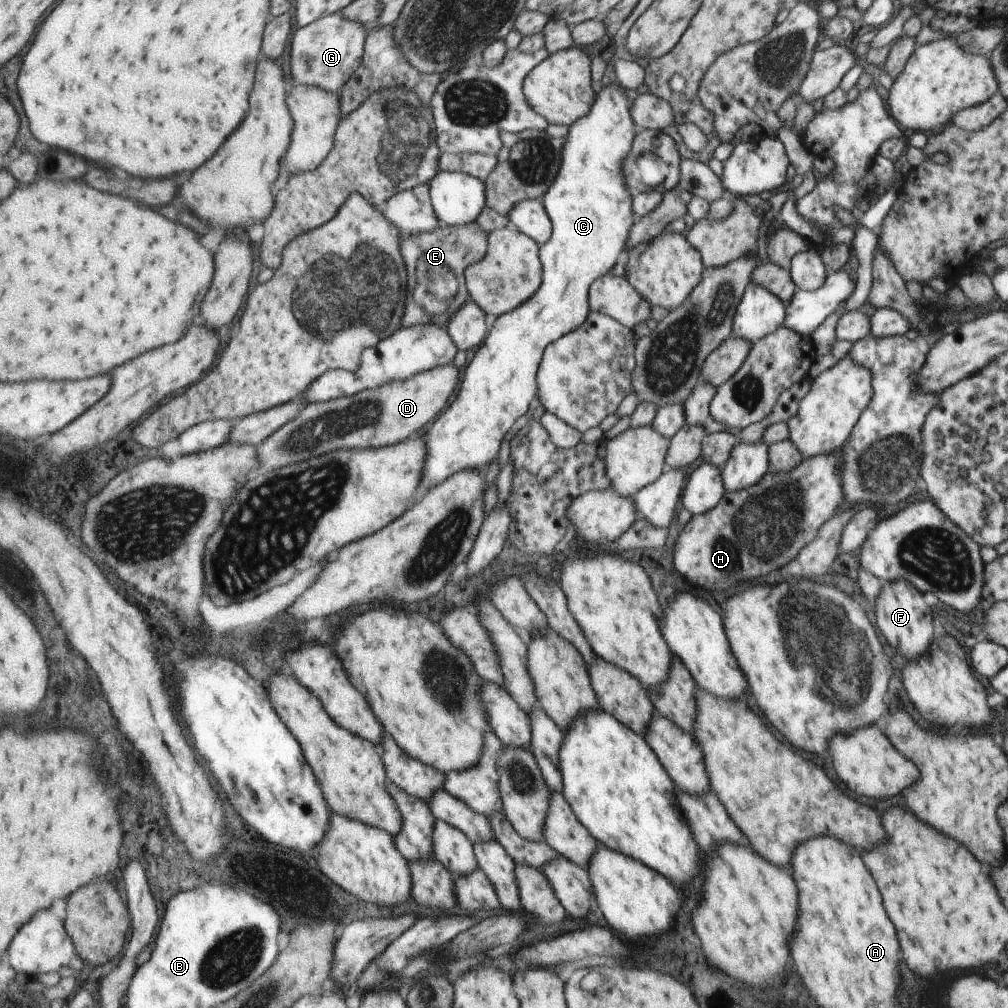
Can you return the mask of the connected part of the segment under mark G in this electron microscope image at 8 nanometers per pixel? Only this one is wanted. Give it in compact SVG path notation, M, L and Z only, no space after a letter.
M342 11L327 15L312 25L297 28L291 40L291 76L295 84L320 86L339 92L363 62L368 26L348 19Z

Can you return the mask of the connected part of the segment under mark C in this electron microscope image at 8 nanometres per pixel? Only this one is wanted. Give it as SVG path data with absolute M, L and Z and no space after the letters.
M611 82L598 89L596 102L585 118L580 118L575 124L568 126L567 135L563 139L564 153L560 172L543 198L554 226L552 237L540 248L540 259L544 264L544 282L519 308L492 320L487 338L466 368L461 392L453 404L440 414L431 427L429 426L425 434L428 461L424 468L422 485L433 488L467 469L485 472L487 464L497 459L503 436L515 428L515 422L519 418L527 416L533 399L539 394L538 374L545 349L551 342L564 337L587 320L591 312L588 290L593 281L603 277L613 268L619 252L625 250L625 240L629 242L633 226L631 196L625 188L622 173L622 163L628 156L635 138L633 122L627 110L630 110L629 102L623 87L619 83Z

